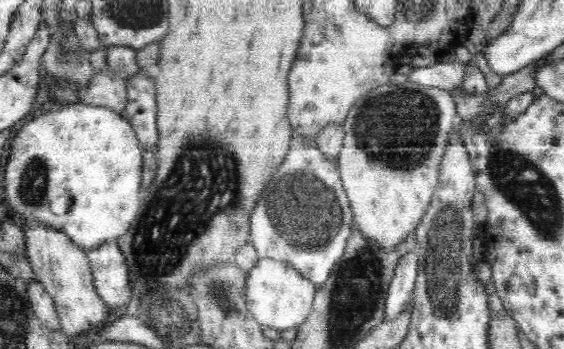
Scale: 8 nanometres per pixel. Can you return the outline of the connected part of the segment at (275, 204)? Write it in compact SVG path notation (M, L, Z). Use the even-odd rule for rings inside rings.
M293 133L288 150L286 151L286 154L283 155L283 161L279 163L278 168L271 176L269 183L267 183L265 191L261 192L261 197L259 197L257 203L255 203L254 208L252 209L248 225L250 225L250 241L254 245L259 258L277 259L279 261L288 262L295 267L303 277L308 281L313 282L315 288L321 289L324 283L331 279L337 265L342 262L343 255L345 255L347 241L351 237L351 229L355 226L347 192L345 192L342 186L342 177L340 176L338 168L338 159L329 159L327 158L327 155L323 155L323 151L319 150L319 147L317 147L316 139L303 138L301 134Z

